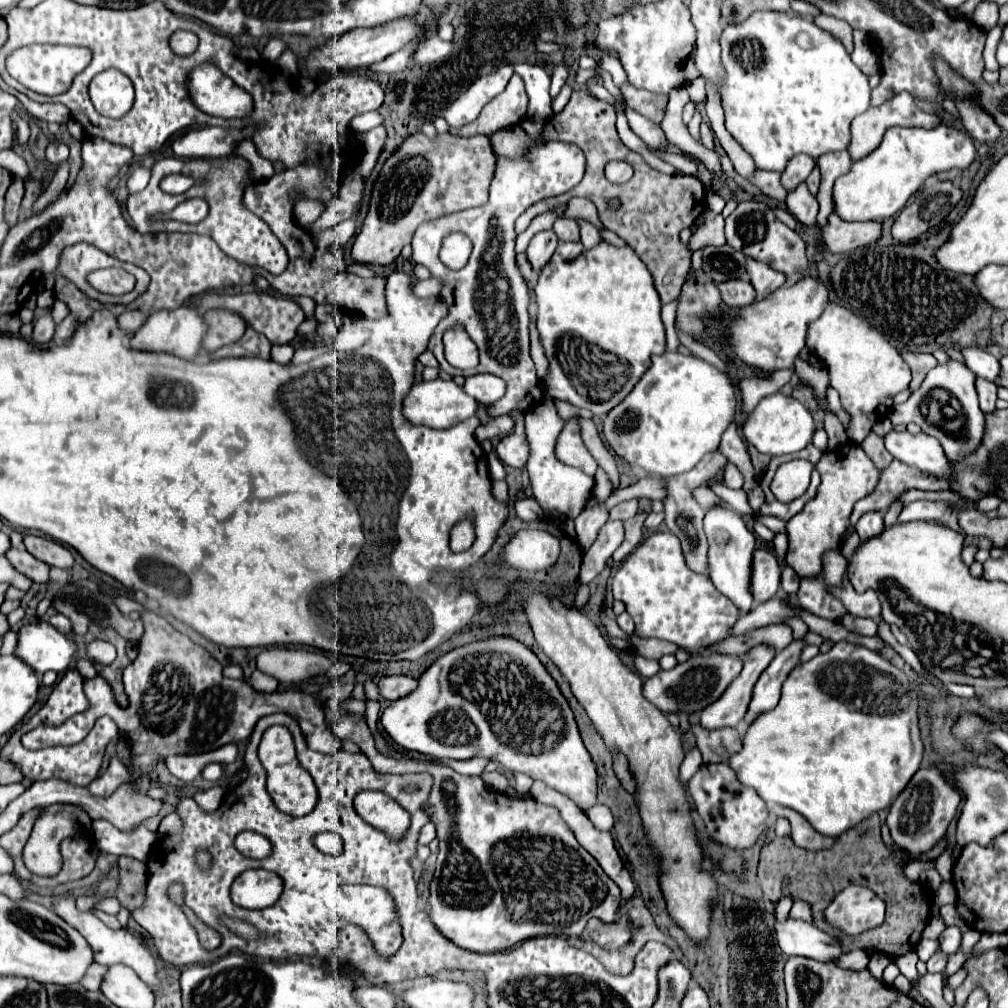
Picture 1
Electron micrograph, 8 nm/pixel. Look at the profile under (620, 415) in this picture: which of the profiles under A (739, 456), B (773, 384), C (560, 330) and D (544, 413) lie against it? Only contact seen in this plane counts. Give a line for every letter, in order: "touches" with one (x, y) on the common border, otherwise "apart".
A: touches (721, 435)
B: touches (737, 393)
C: touches (635, 384)
D: apart

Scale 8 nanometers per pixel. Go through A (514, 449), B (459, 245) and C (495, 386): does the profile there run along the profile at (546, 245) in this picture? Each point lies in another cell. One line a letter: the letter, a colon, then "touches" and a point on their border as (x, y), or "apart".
A: apart
B: apart
C: apart

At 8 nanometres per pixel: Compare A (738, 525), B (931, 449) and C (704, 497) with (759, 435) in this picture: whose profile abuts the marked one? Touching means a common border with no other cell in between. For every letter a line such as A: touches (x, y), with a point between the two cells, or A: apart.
A: apart
B: apart
C: apart

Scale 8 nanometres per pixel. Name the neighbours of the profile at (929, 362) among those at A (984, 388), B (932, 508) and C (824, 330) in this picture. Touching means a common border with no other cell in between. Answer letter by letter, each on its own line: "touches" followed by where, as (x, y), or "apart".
A: apart
B: apart
C: touches (909, 369)

